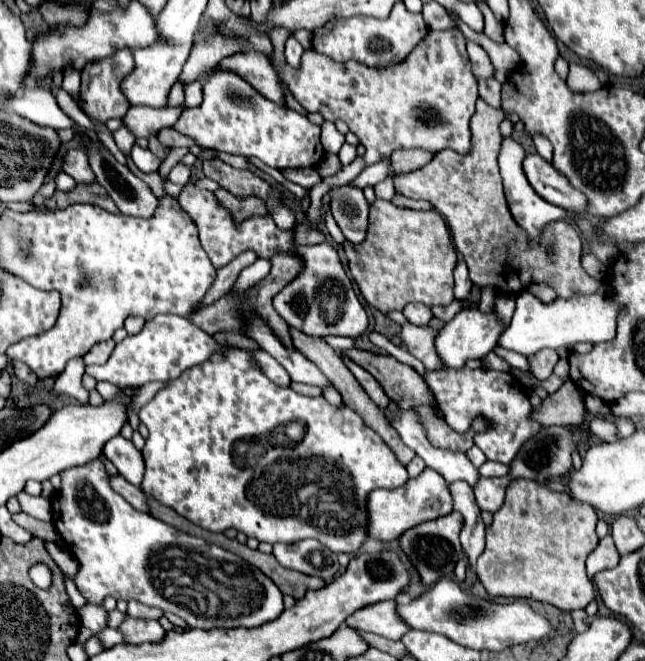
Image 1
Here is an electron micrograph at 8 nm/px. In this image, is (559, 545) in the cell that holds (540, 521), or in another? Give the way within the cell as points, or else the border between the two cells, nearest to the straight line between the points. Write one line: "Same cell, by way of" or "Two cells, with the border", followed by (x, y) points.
Same cell, by way of (550, 533)

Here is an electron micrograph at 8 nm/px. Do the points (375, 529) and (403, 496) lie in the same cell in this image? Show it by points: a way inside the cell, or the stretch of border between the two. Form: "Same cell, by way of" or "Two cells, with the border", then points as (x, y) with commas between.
Same cell, by way of (390, 513)

